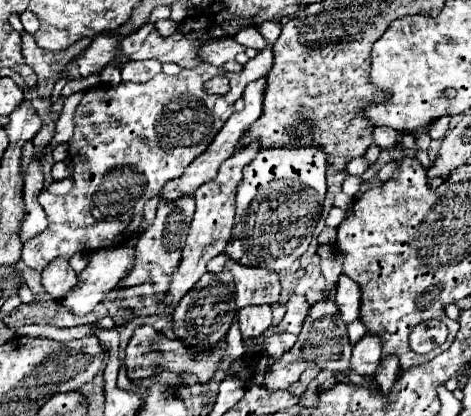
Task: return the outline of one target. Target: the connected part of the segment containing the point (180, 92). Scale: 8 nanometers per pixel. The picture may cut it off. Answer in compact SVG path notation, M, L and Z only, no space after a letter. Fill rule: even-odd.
M268 46L256 58L248 60L240 74L228 74L230 92L224 96L206 94L202 88L206 80L224 74L222 68L212 66L208 62L202 62L198 68L192 70L182 70L178 76L168 76L160 72L146 84L128 82L118 86L90 88L74 114L74 136L70 140L70 158L74 162L74 186L64 196L56 196L46 190L38 196L38 202L46 210L50 226L46 228L46 232L38 234L38 238L30 238L30 242L24 244L22 262L34 270L42 270L58 256L70 258L78 252L86 254L100 248L120 246L122 242L130 240L142 222L144 204L150 198L158 196L168 180L180 178L184 168L210 146L224 122L234 114L234 102L242 96L246 84L264 78L270 72L272 64L272 48Z

